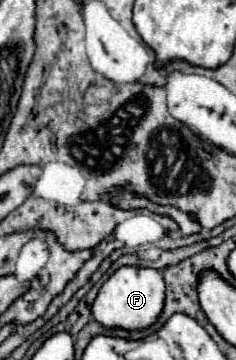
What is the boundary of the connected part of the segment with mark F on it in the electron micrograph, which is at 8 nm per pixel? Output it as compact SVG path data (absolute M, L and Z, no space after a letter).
M120 267L98 291L98 297L92 305L92 317L104 327L122 327L122 329L144 329L152 325L164 307L164 279L158 269L152 267Z

